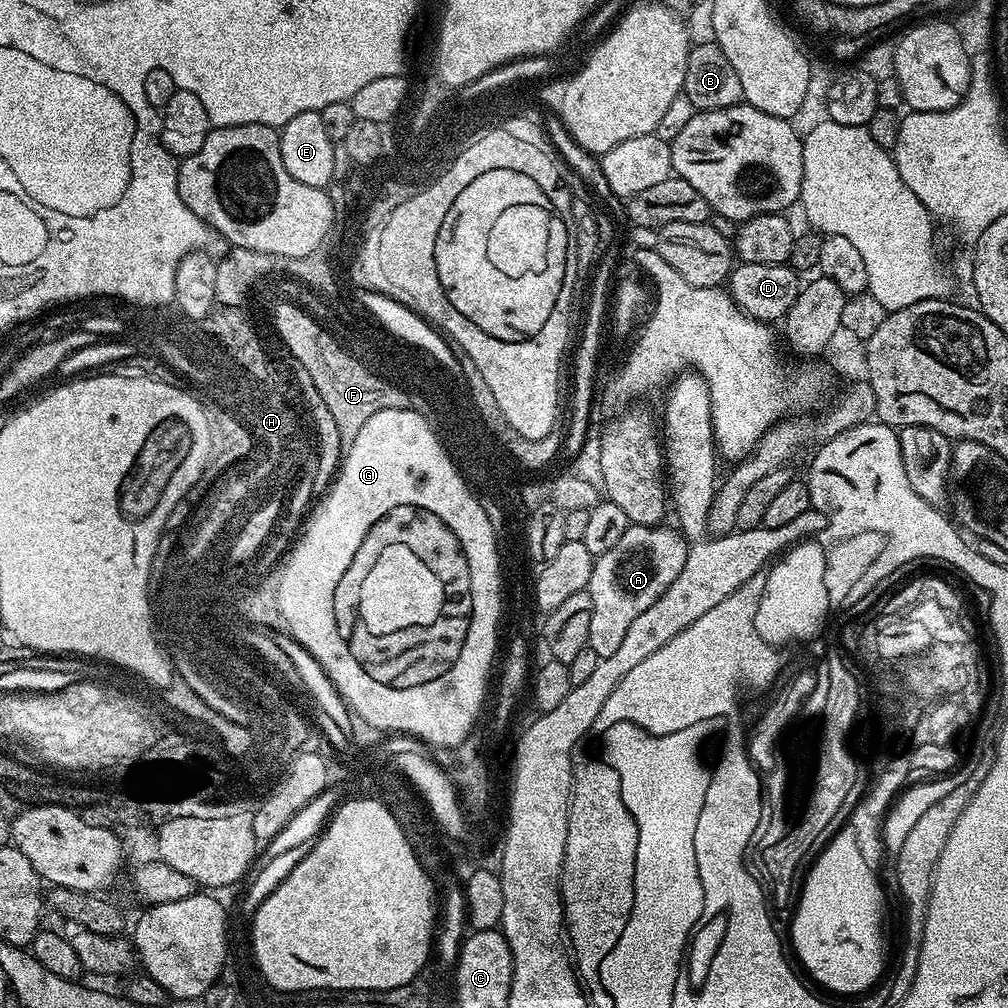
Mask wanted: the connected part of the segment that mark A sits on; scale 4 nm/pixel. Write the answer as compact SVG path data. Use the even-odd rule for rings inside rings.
M633 524L622 534L622 538L610 547L610 550L595 557L590 582L586 589L590 594L590 602L594 602L594 610L590 614L590 638L588 639L588 647L594 650L594 654L599 656L614 654L614 650L618 650L619 644L622 643L630 622L634 622L634 618L638 618L638 614L643 614L649 606L654 606L654 602L658 602L658 598L666 594L670 582L674 582L674 578L682 574L688 544L685 537L675 527L672 527L673 529L664 527Z

